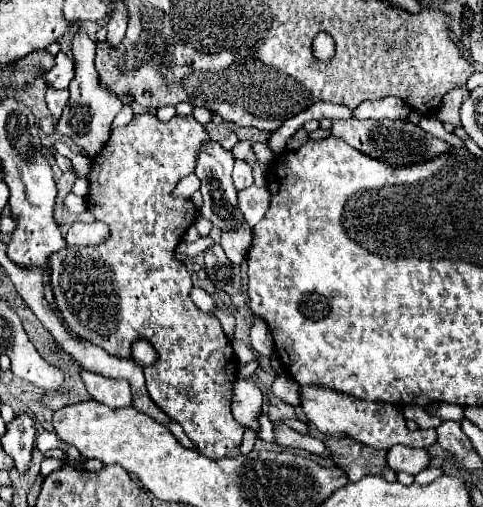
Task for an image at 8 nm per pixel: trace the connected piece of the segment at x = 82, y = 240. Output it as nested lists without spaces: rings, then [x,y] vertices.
[[[103,221],[73,223],[67,231],[67,245],[99,245],[109,239],[109,227]]]

